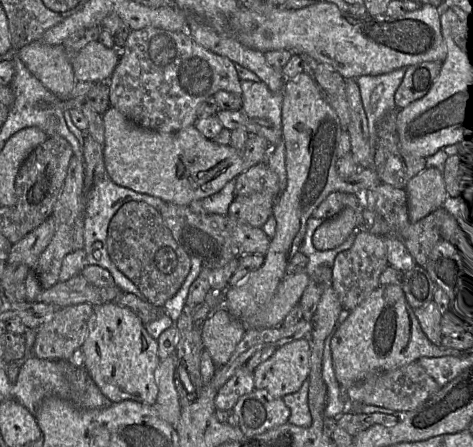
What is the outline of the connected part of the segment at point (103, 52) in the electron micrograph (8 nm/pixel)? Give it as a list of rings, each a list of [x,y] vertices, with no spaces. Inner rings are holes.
[[[98,41],[88,43],[70,61],[76,82],[103,83],[107,82],[116,68],[120,52],[115,48],[106,48]]]

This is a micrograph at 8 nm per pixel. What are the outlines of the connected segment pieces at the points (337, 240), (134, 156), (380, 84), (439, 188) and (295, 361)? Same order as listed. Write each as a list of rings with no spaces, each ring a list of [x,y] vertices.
[[[351,207],[344,208],[335,217],[325,220],[313,234],[313,245],[320,251],[331,250],[341,245],[357,231],[356,212]]]
[[[109,107],[102,114],[105,143],[104,163],[109,178],[116,184],[148,194],[177,205],[189,206],[194,200],[202,200],[219,192],[230,180],[266,158],[255,156],[250,150],[250,138],[244,149],[220,145],[203,137],[194,125],[172,133],[161,133],[140,127],[128,120],[118,109]]]
[[[399,68],[381,75],[364,75],[356,79],[363,108],[368,121],[369,142],[374,154],[379,122],[394,111],[395,93],[405,75],[406,68]]]
[[[426,167],[414,176],[406,186],[408,216],[411,223],[425,218],[443,207],[449,197],[444,174],[434,167]]]
[[[307,338],[278,347],[267,360],[253,369],[255,389],[282,398],[297,392],[309,376],[310,346]]]

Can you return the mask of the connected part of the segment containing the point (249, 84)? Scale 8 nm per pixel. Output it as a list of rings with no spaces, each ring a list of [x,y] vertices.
[[[240,80],[242,88],[243,112],[250,118],[270,121],[276,130],[282,130],[283,93],[272,92],[262,82]]]

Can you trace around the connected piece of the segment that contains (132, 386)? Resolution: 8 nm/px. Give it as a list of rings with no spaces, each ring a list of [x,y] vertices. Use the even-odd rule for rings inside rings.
[[[114,301],[94,307],[77,360],[84,365],[99,390],[112,403],[130,400],[153,406],[158,395],[155,380],[155,370],[160,362],[157,340],[149,335],[145,325],[129,308],[120,306]]]

